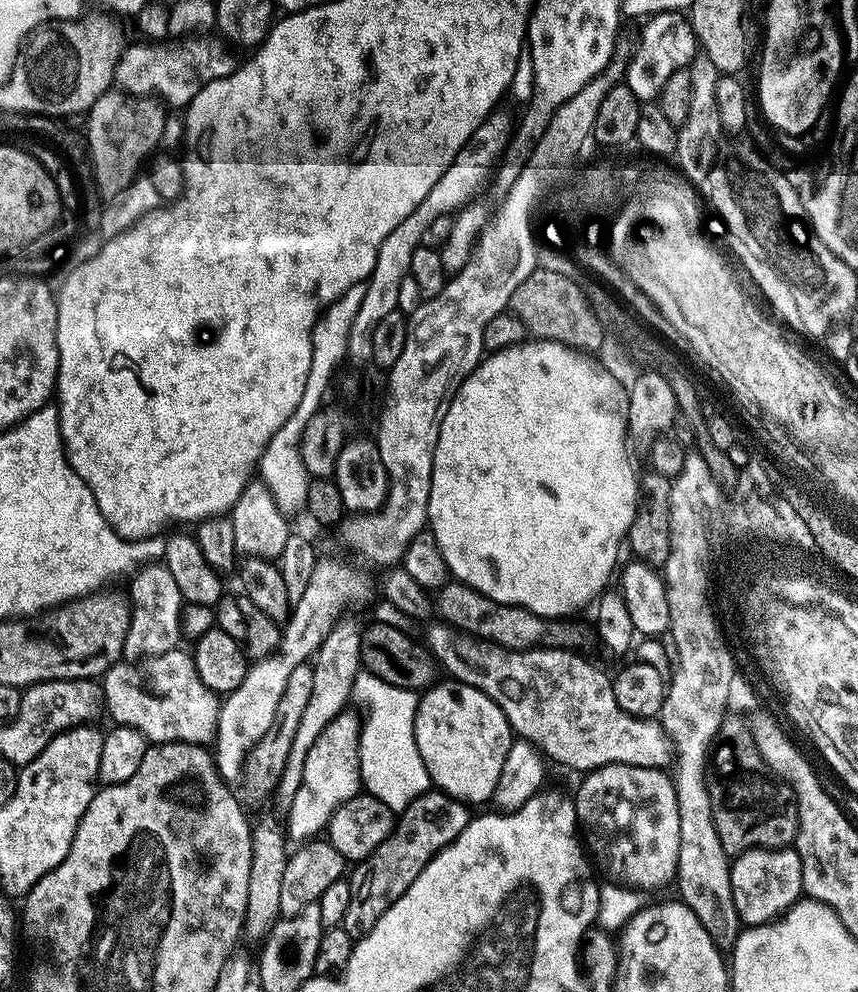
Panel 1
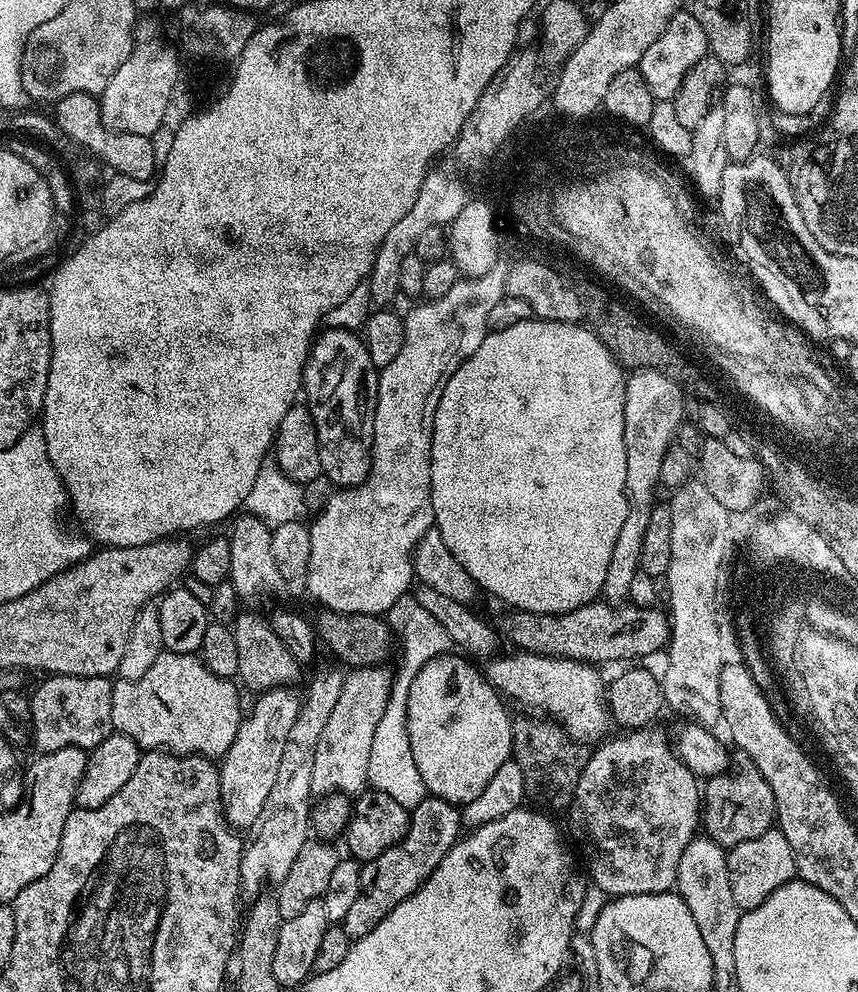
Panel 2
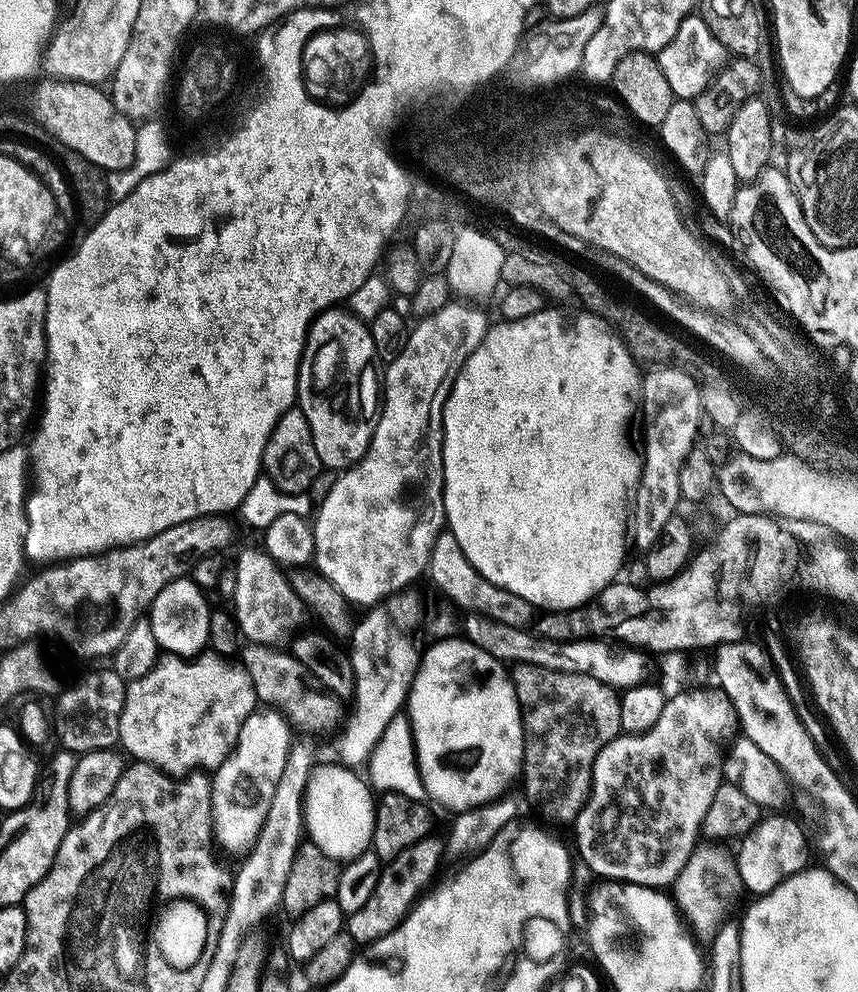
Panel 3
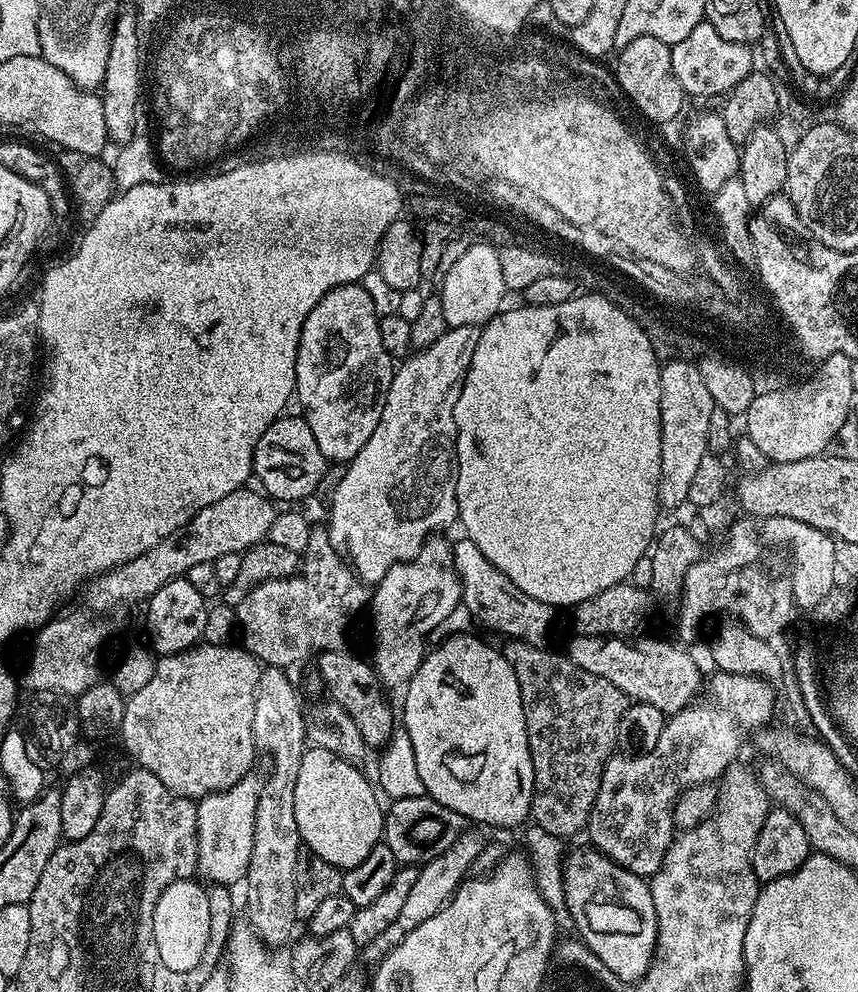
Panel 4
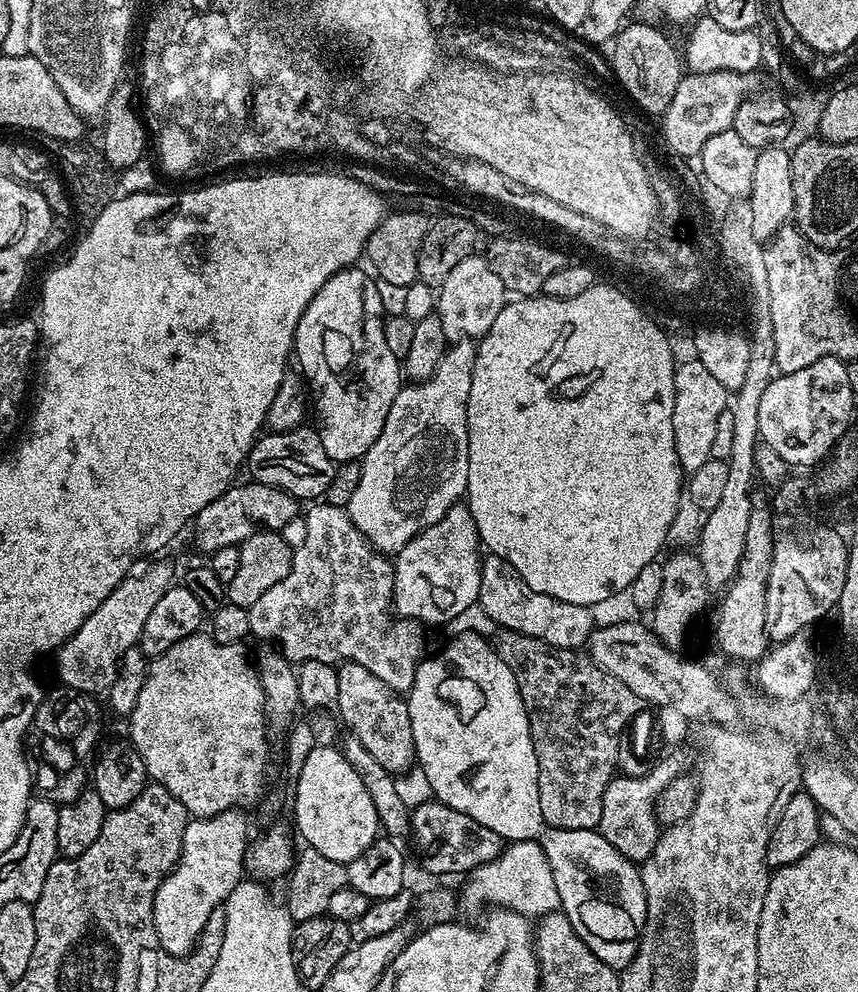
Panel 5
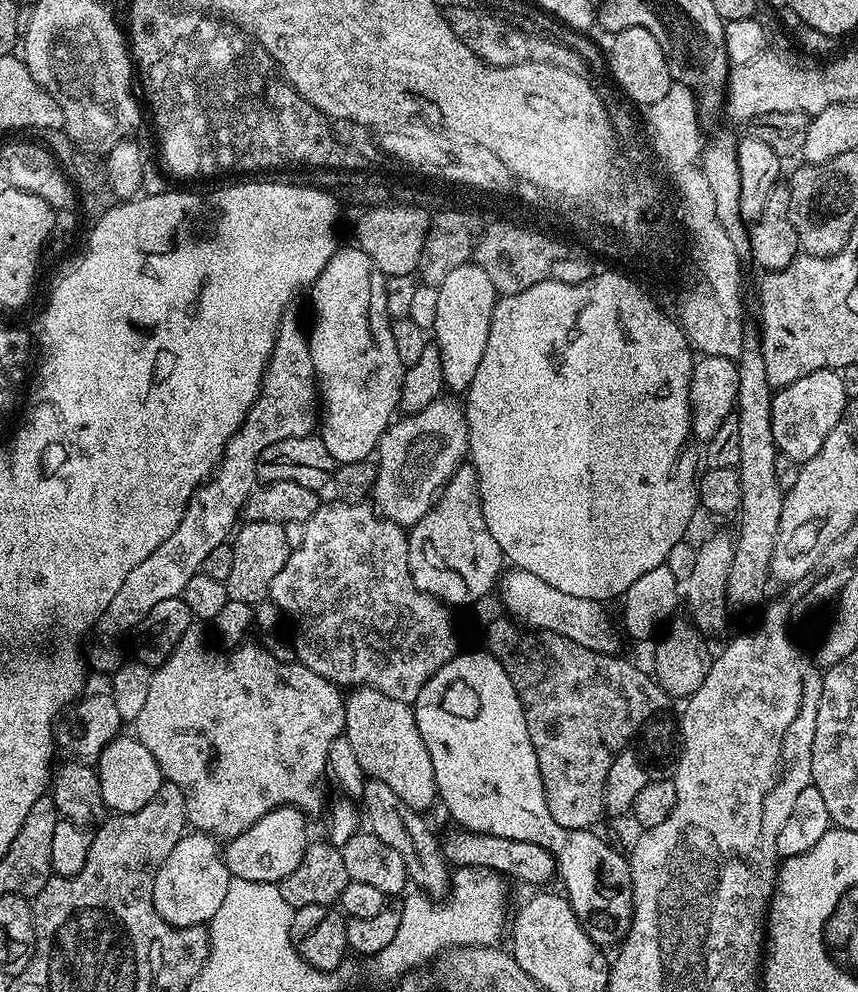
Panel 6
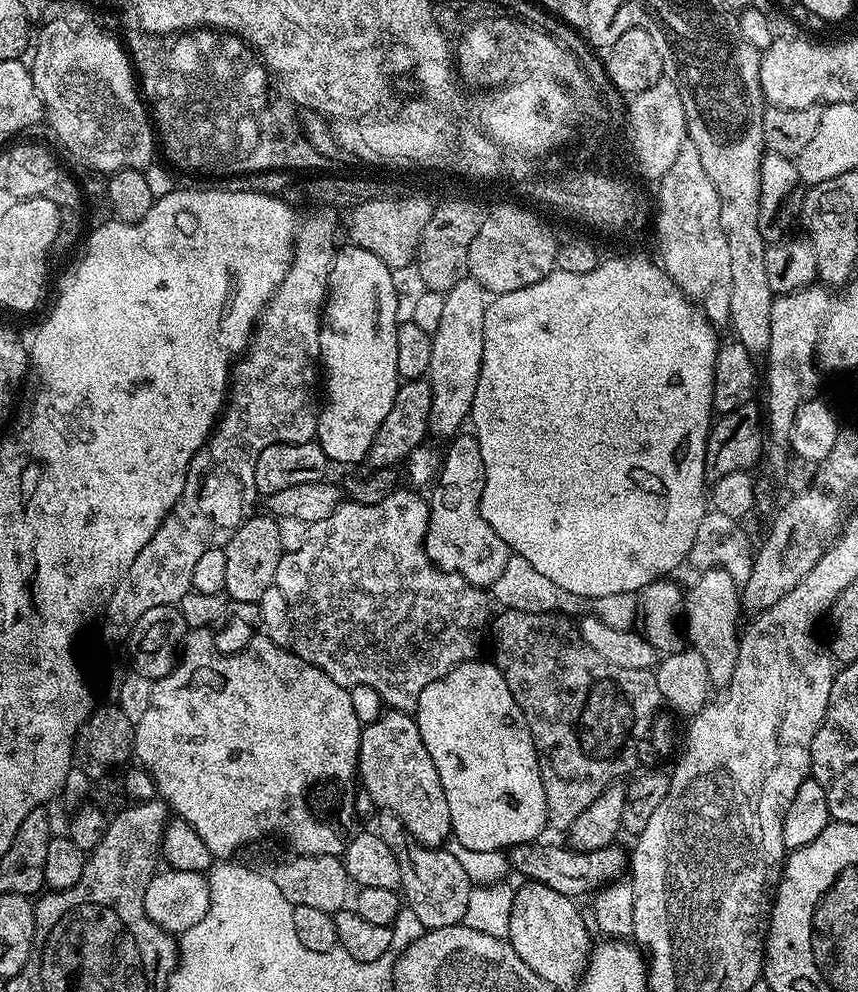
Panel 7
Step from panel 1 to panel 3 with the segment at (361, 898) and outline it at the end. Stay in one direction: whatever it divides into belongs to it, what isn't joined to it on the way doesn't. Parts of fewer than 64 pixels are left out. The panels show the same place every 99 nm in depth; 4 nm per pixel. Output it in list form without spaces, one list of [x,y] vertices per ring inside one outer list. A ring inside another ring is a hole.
[[[436,838],[419,840],[409,848],[395,853],[394,858],[389,859],[381,869],[378,886],[374,888],[374,894],[370,894],[366,906],[357,912],[349,912],[346,916],[346,934],[358,946],[367,946],[378,942],[386,934],[403,922],[414,905],[421,899],[424,887],[432,880],[436,867],[440,864],[440,856],[445,855],[445,845]]]

